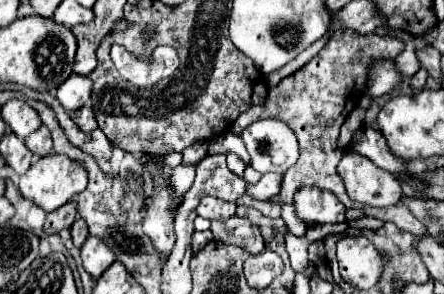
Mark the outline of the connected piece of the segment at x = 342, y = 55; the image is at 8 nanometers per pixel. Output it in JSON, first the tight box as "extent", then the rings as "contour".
{"extent":[232,29,426,237],"contour":[[[338,29],[332,33],[328,45],[308,65],[304,65],[294,75],[282,79],[280,85],[268,89],[264,105],[250,107],[246,113],[242,113],[234,121],[232,125],[234,135],[242,133],[244,125],[250,125],[258,119],[280,119],[280,121],[286,121],[294,129],[300,143],[300,159],[296,165],[292,165],[284,173],[282,193],[280,193],[282,203],[292,203],[292,197],[300,189],[300,185],[314,185],[318,189],[332,191],[346,205],[346,208],[364,209],[367,216],[378,217],[382,221],[392,221],[400,231],[408,231],[416,237],[422,237],[422,233],[426,233],[426,227],[404,205],[396,205],[390,209],[374,209],[374,207],[350,201],[336,173],[336,165],[342,159],[342,149],[338,149],[336,145],[340,127],[350,115],[350,111],[358,105],[360,95],[364,95],[368,67],[380,59],[394,59],[402,51],[404,51],[404,43],[398,39],[380,37],[376,33],[360,37],[358,33],[350,29],[346,31]]]}

